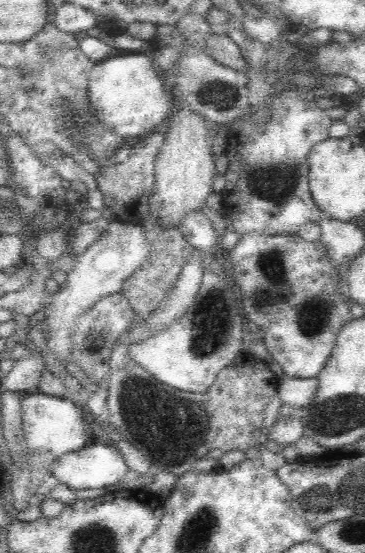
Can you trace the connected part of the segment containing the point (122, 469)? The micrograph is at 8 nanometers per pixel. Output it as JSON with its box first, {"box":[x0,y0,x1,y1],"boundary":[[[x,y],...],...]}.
{"box":[49,443,129,491],"boundary":[[[89,443],[76,451],[66,452],[58,456],[50,465],[49,471],[59,481],[68,485],[72,491],[80,489],[100,489],[106,487],[110,490],[117,488],[117,483],[123,479],[129,468],[119,451],[111,446],[102,446],[100,443]]]}

